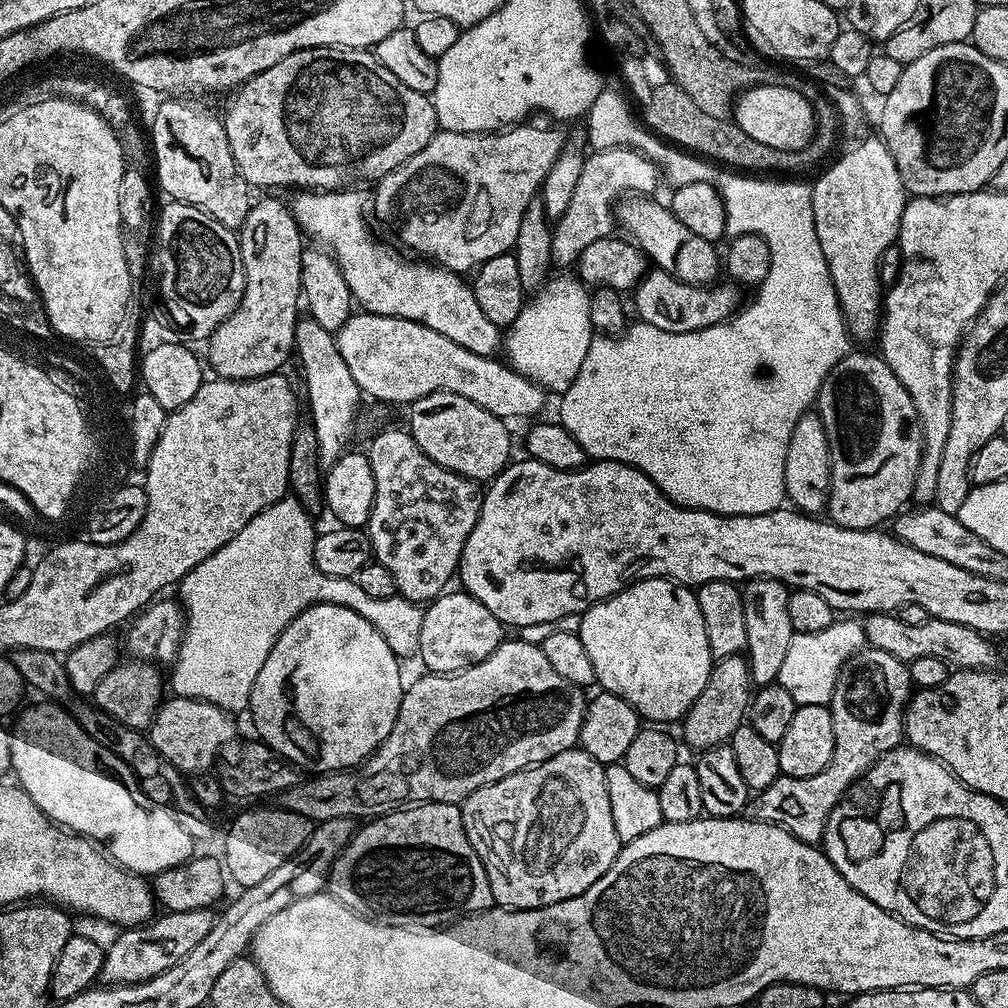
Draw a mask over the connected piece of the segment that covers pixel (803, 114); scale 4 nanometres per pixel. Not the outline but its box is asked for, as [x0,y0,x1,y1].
[734,84,816,150]

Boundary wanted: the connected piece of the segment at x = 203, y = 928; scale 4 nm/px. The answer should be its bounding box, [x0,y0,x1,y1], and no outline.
[99,908,214,985]

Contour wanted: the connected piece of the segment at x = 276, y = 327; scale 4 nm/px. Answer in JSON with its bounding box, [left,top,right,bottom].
[208,198,304,380]

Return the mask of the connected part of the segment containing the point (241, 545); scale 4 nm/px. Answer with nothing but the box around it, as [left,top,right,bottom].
[170,498,424,714]

